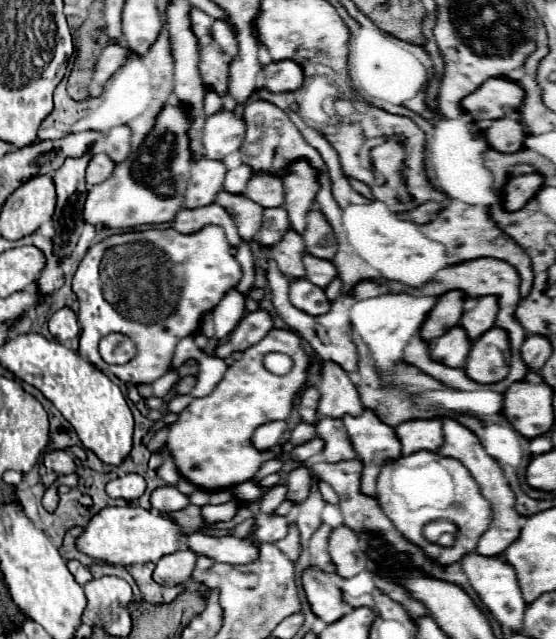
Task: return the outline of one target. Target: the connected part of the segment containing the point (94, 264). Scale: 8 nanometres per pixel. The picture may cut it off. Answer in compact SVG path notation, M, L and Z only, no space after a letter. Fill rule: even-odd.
M205 225L193 233L179 233L175 229L147 229L147 231L127 231L115 233L85 253L75 277L73 293L79 303L79 323L81 323L81 343L79 353L91 363L107 369L125 383L153 383L171 369L171 357L175 345L199 331L203 317L213 311L223 295L237 287L243 271L231 253L231 245L225 237L223 227ZM109 333L127 335L137 345L137 355L125 365L107 365L99 355L99 341Z

